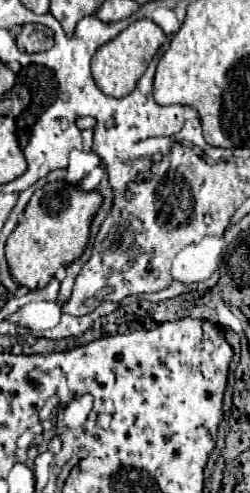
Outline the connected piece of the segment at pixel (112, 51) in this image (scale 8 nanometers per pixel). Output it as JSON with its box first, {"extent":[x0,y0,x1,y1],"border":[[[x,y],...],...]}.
{"extent":[92,20,166,98],"border":[[[136,20],[132,22],[124,32],[120,32],[114,40],[110,40],[108,44],[100,46],[92,58],[92,76],[96,80],[96,86],[114,98],[124,98],[128,96],[138,80],[142,78],[142,74],[146,72],[150,60],[154,58],[154,54],[158,52],[158,48],[164,44],[166,34],[162,32],[162,28],[154,22],[154,20]]]}

